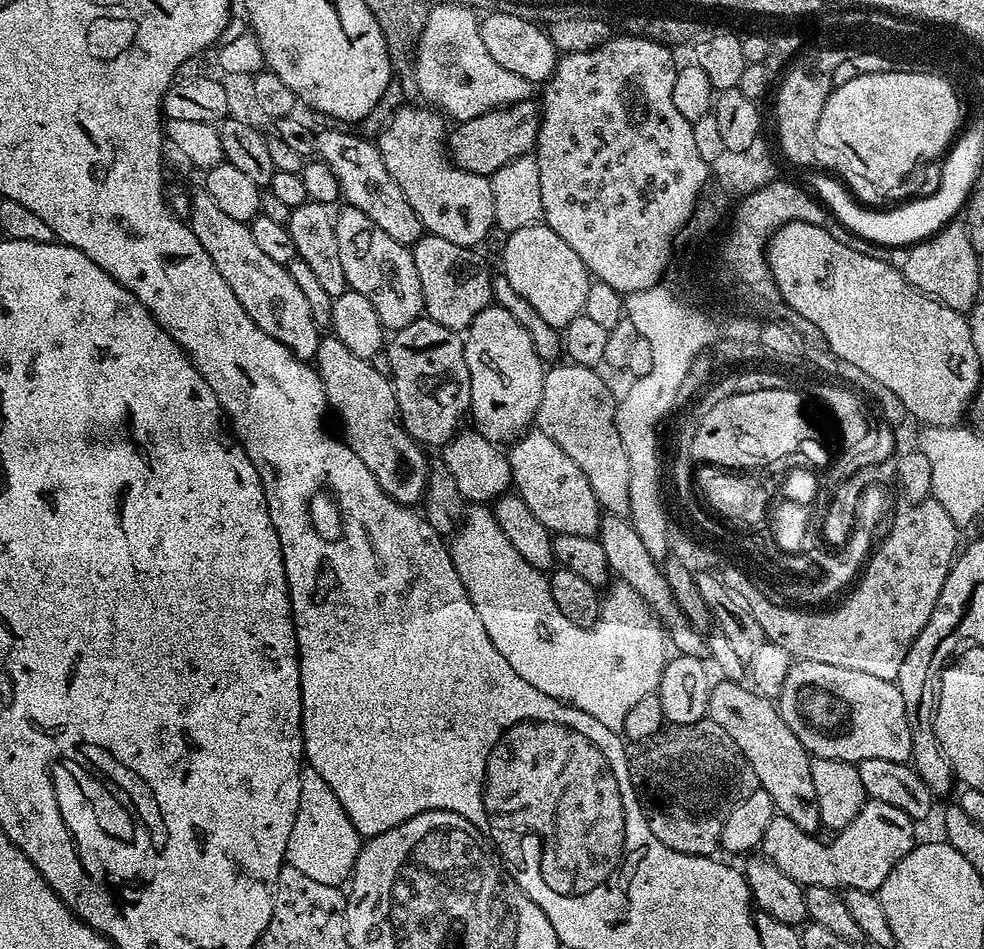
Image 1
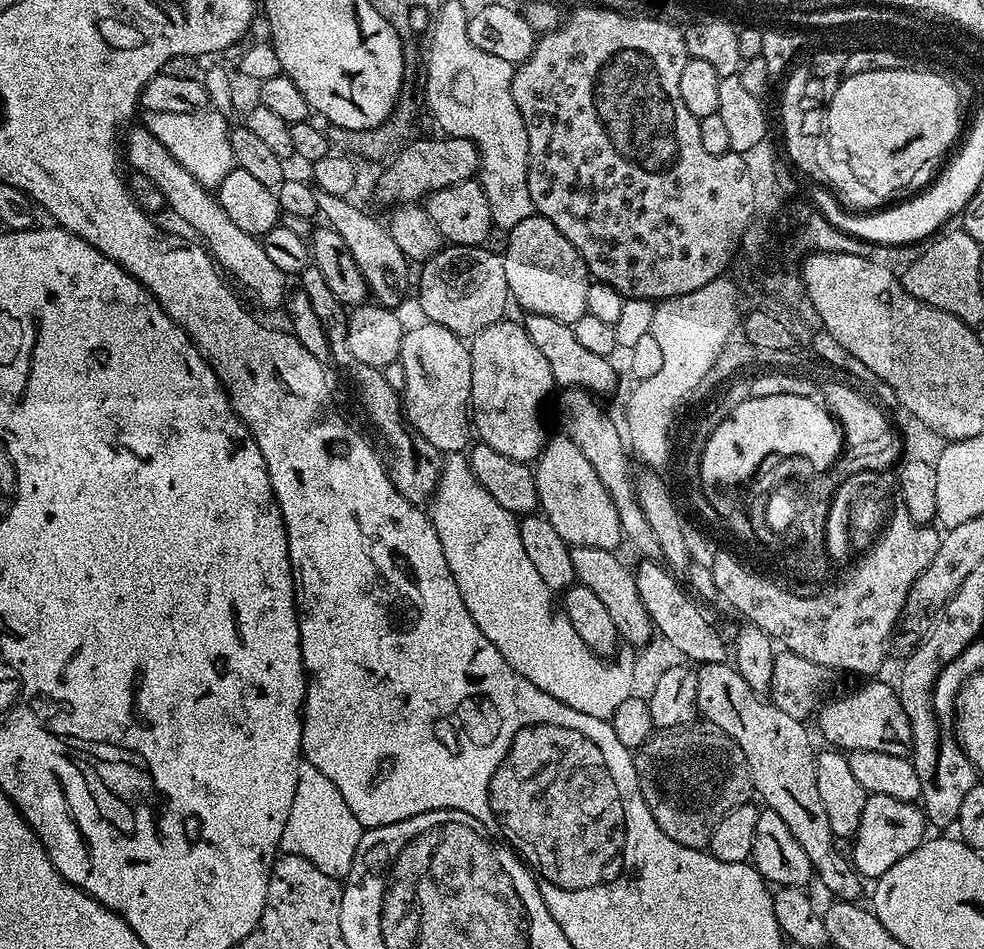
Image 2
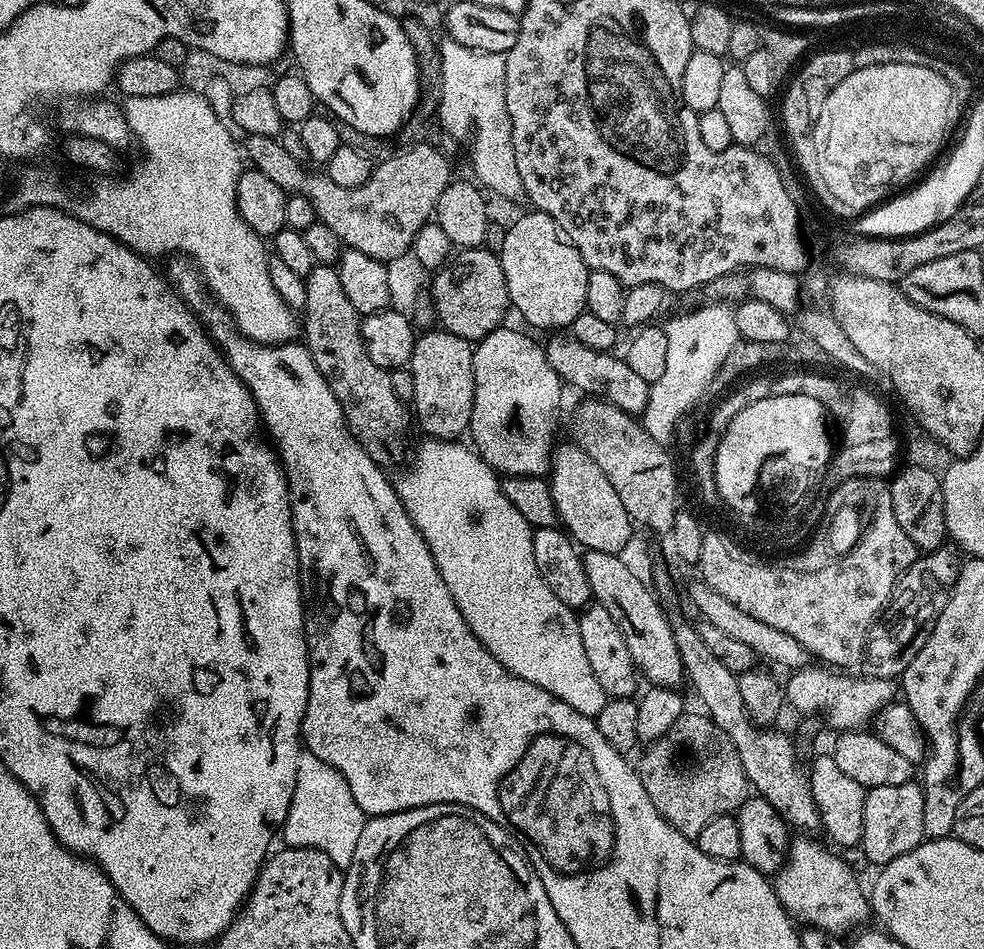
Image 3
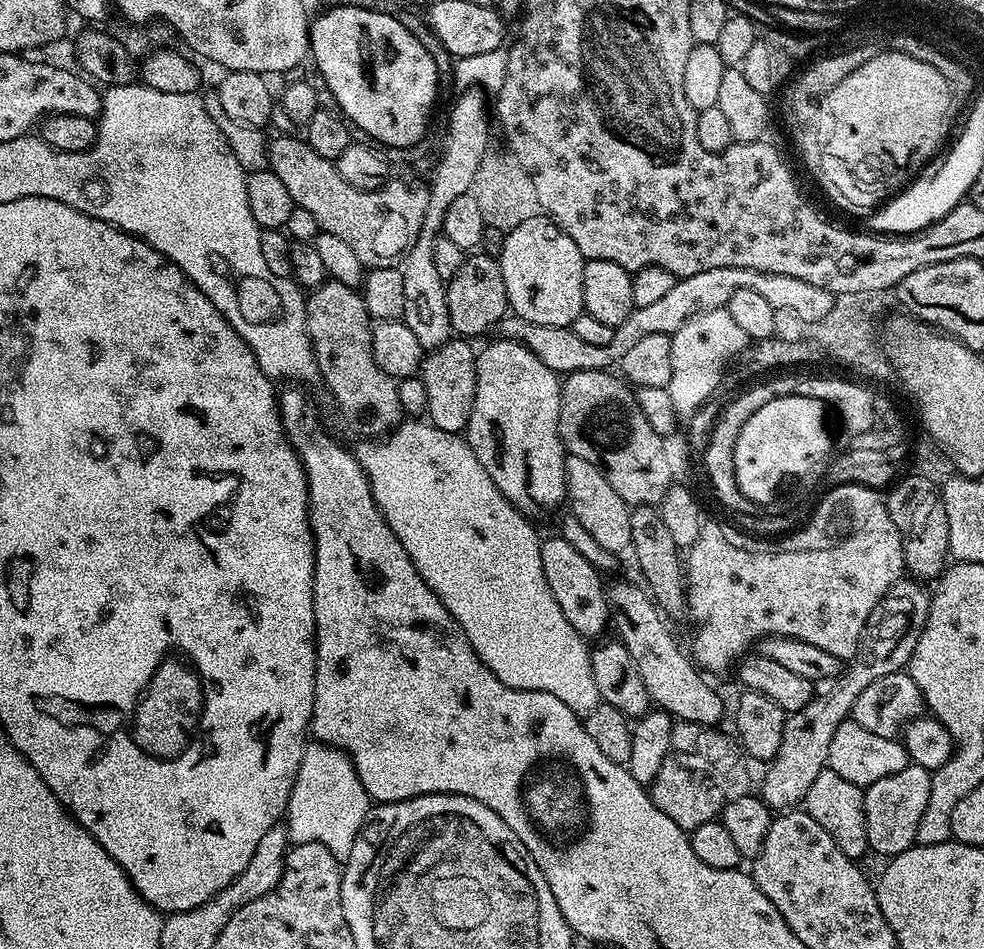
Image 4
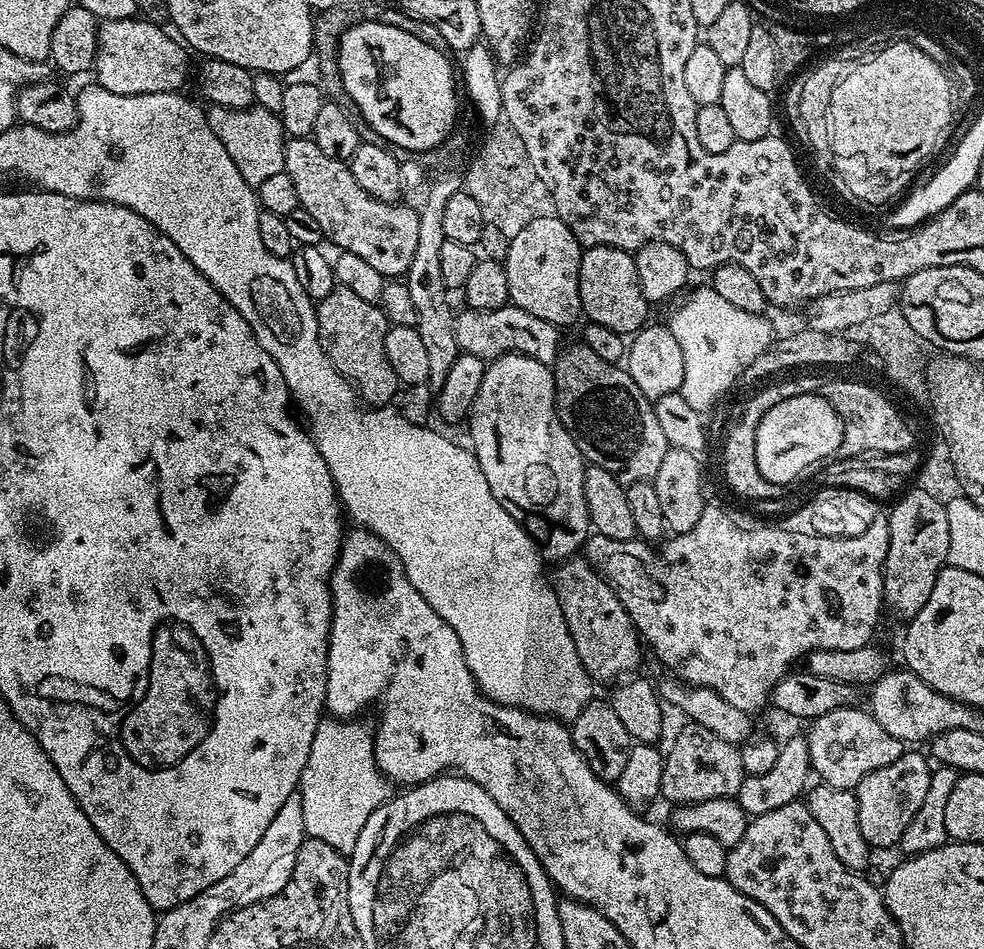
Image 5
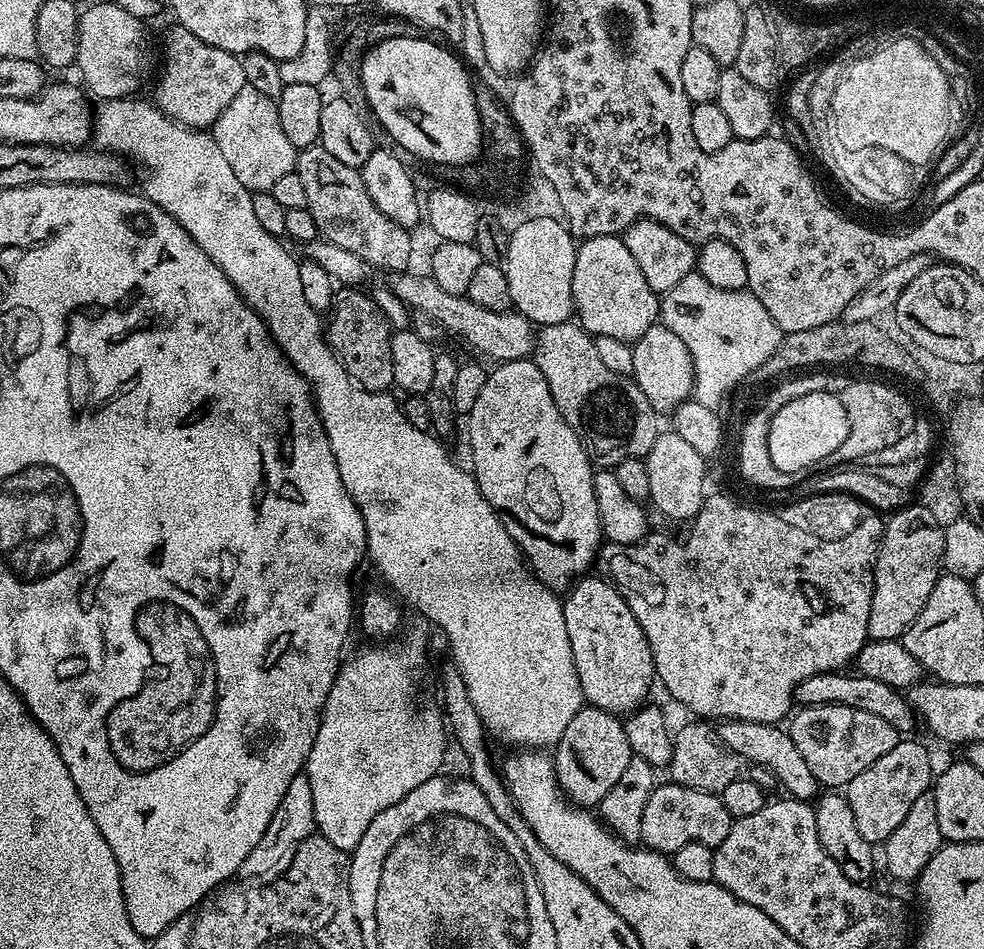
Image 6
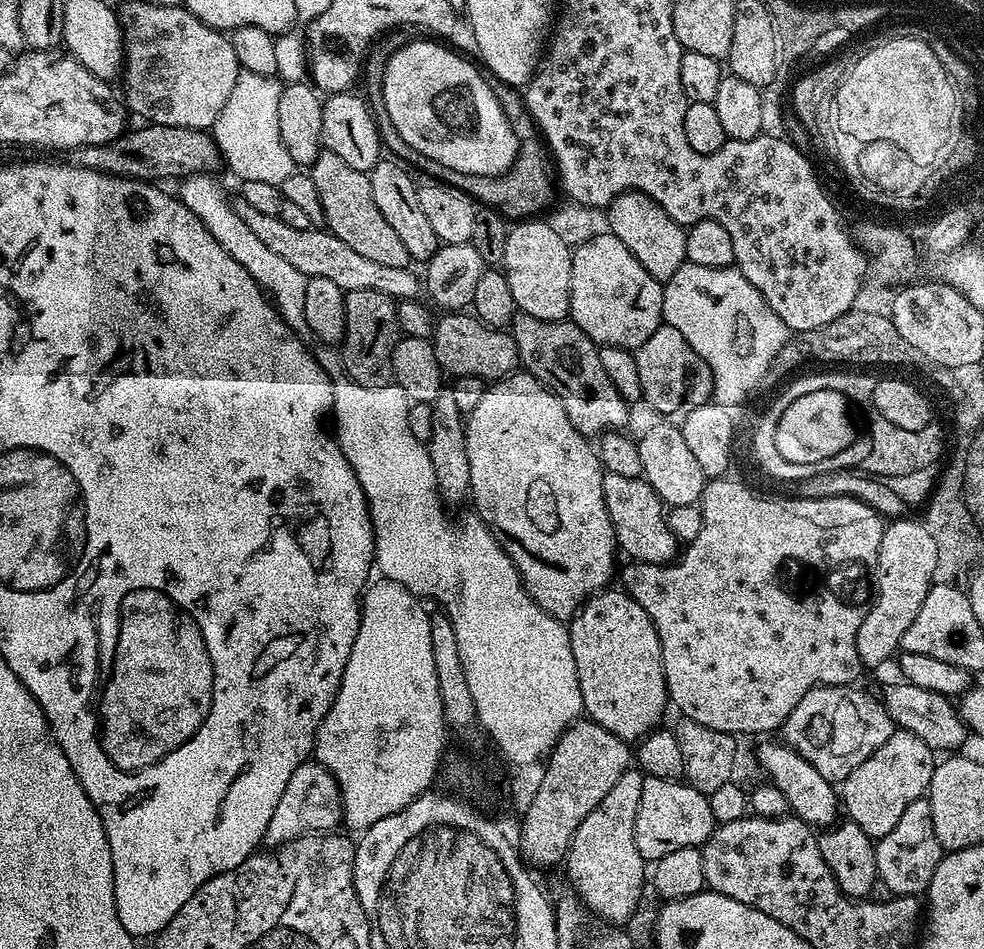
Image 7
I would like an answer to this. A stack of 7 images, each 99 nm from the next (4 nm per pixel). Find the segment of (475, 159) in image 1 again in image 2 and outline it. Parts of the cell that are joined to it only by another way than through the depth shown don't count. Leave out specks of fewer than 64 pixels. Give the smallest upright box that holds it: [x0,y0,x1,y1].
[380,136,480,202]

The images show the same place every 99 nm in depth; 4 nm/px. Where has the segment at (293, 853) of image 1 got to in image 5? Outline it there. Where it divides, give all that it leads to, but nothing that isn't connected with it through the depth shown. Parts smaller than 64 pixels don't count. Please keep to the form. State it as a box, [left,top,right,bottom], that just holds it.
[299,718,390,854]

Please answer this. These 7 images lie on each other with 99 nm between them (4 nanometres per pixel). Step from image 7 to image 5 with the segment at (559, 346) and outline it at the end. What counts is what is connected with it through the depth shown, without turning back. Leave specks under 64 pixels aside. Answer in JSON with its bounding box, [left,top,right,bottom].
[554,342,669,485]

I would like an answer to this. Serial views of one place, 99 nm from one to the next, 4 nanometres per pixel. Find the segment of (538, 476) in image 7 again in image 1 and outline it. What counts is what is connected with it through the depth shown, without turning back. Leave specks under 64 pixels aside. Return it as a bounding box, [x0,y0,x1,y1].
[464,306,545,446]

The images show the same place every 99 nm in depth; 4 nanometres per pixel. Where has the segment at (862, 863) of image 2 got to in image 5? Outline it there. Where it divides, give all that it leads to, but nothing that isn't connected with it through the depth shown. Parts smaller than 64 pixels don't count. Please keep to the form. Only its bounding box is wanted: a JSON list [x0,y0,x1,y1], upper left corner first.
[854,750,934,850]

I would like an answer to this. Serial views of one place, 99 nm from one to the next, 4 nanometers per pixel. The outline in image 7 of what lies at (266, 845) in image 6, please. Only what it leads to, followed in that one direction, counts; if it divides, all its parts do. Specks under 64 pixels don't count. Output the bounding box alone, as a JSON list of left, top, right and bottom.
[263,762,342,850]

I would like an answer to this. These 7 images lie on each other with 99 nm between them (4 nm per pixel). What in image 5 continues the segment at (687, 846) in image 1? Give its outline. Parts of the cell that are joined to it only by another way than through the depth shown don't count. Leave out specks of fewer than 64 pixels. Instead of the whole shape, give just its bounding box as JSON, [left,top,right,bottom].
[660,722,745,806]

